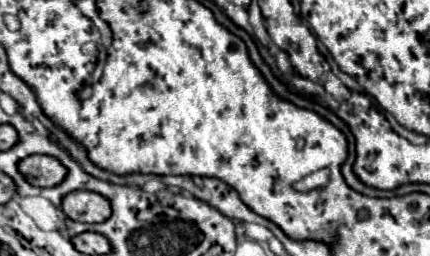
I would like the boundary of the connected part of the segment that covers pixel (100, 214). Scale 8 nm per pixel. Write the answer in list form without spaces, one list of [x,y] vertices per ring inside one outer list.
[[[72,191],[62,199],[62,211],[68,219],[80,223],[102,223],[112,209],[106,197],[92,191]]]

